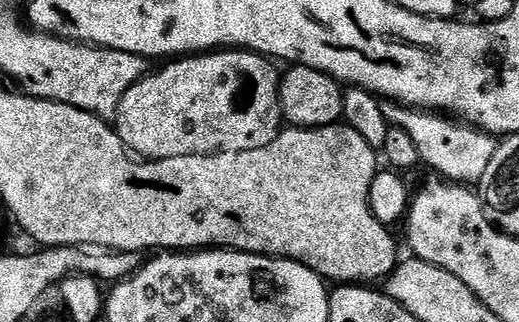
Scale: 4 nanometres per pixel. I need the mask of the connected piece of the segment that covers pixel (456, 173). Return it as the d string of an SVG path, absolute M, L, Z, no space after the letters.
M398 104L382 106L384 120L390 127L406 132L409 139L416 144L419 152L419 163L430 170L435 170L439 179L457 182L463 186L473 187L481 183L484 172L488 172L488 164L492 164L492 156L496 156L499 139L495 135L479 130L461 120L455 120L442 112L420 110Z

